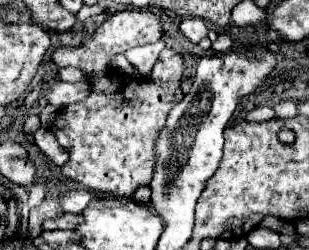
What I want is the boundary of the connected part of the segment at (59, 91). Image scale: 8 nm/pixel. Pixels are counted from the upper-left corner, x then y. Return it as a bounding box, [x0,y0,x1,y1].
[45,80,91,108]

